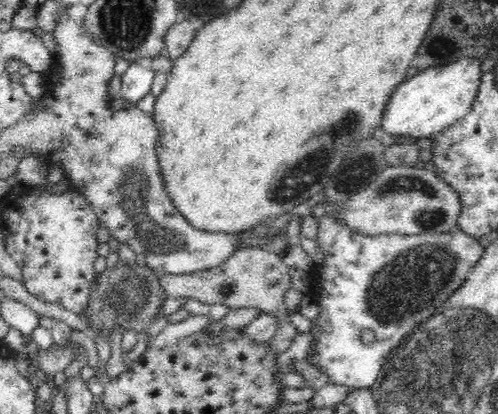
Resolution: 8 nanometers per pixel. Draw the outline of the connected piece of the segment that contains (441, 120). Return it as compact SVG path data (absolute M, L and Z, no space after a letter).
M474 57L455 59L448 66L428 68L402 81L386 103L380 125L382 137L387 141L399 140L406 136L430 138L440 134L470 112L477 97L482 69L481 61Z

